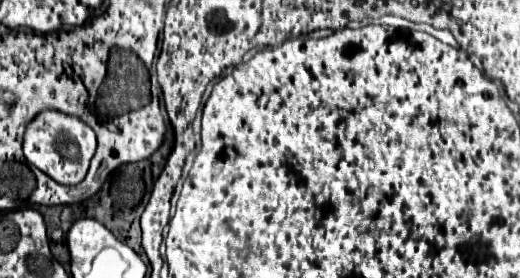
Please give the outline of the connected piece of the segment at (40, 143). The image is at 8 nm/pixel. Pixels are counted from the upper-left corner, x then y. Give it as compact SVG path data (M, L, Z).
M42 110L26 126L22 150L26 160L34 164L38 170L42 170L44 174L48 174L52 180L60 184L72 186L82 182L88 172L90 158L94 156L96 150L96 134L78 116L64 114L60 110Z

